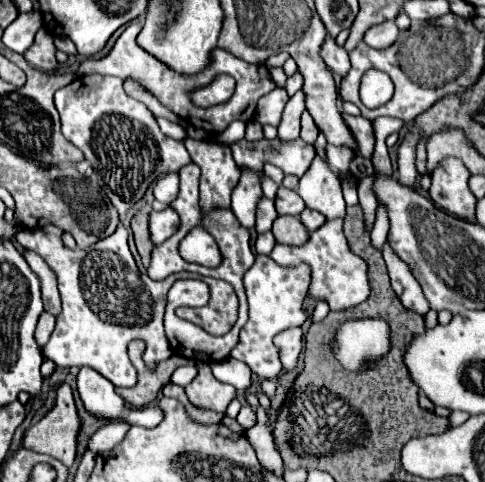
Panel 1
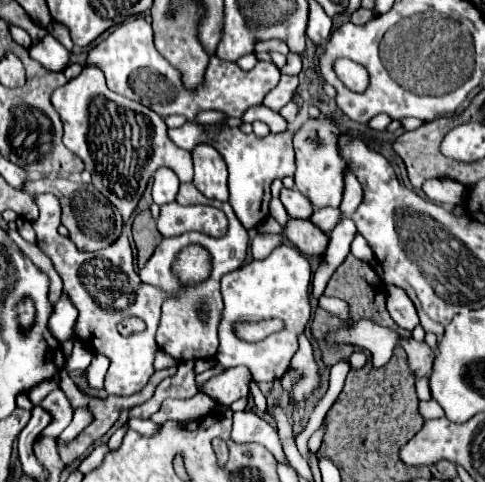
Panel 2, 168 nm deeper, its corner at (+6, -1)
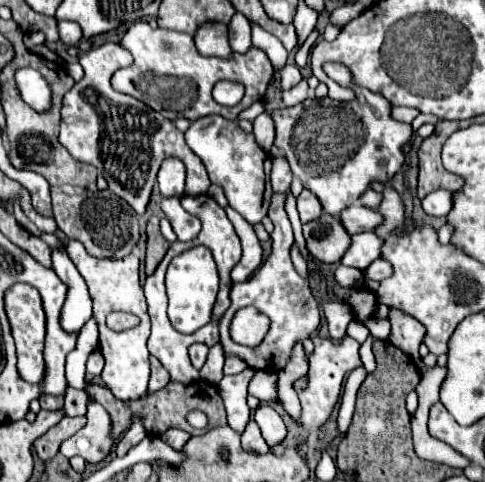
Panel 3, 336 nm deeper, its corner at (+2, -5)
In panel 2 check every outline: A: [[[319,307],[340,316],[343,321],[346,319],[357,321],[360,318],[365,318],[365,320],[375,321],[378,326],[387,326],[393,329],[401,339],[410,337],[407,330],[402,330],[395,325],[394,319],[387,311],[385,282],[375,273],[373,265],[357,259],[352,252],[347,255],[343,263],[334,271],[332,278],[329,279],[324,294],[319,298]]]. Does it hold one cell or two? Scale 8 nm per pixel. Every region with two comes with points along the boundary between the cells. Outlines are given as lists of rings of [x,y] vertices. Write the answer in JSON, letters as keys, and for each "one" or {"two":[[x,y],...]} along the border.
{"A":{"two":[[324,294],[339,298],[345,304],[348,318]]}}

